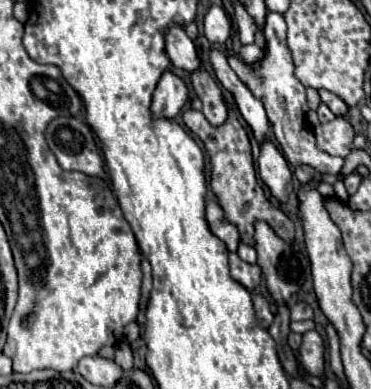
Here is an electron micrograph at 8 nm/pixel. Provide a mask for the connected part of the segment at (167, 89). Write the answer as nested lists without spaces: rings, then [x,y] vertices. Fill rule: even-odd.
[[[164,71],[152,99],[152,113],[156,117],[172,119],[180,113],[180,109],[188,103],[188,85],[174,75],[172,71]]]

